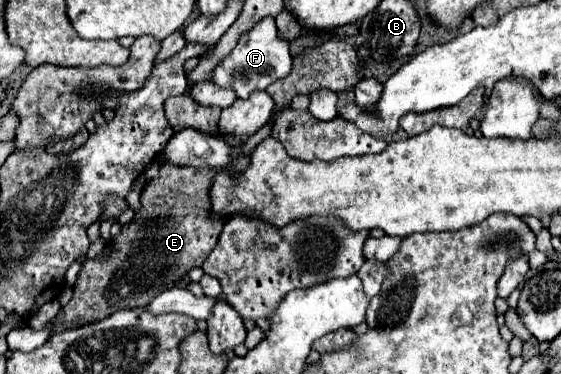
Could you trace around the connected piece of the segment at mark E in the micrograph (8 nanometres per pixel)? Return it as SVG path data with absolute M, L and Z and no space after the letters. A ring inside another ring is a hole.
M163 164L159 178L149 180L141 192L141 208L135 212L135 218L121 226L121 234L113 238L103 254L97 258L95 264L91 260L83 262L77 280L73 284L73 298L69 304L61 308L55 322L59 326L69 328L67 322L95 322L103 320L115 310L121 308L143 308L147 302L151 302L161 292L175 288L183 276L195 266L201 266L203 260L209 256L209 252L215 248L219 234L225 226L227 218L213 218L211 216L211 182L215 178L219 168L191 168L191 166L177 166L177 164Z

